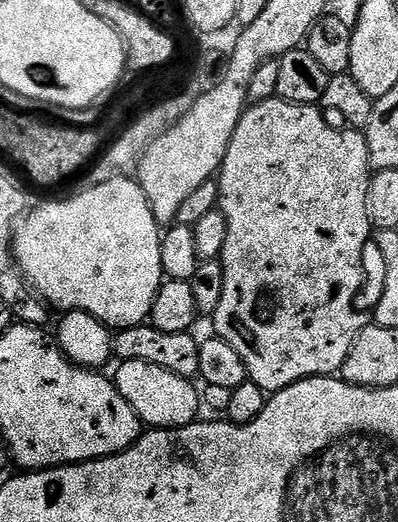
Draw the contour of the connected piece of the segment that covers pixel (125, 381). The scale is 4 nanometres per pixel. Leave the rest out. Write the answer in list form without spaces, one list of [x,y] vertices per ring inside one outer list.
[[[125,360],[119,367],[114,375],[115,386],[138,414],[141,425],[149,429],[181,428],[197,419],[200,394],[192,380],[182,378],[170,370],[162,370],[162,366],[154,366],[150,362]]]

